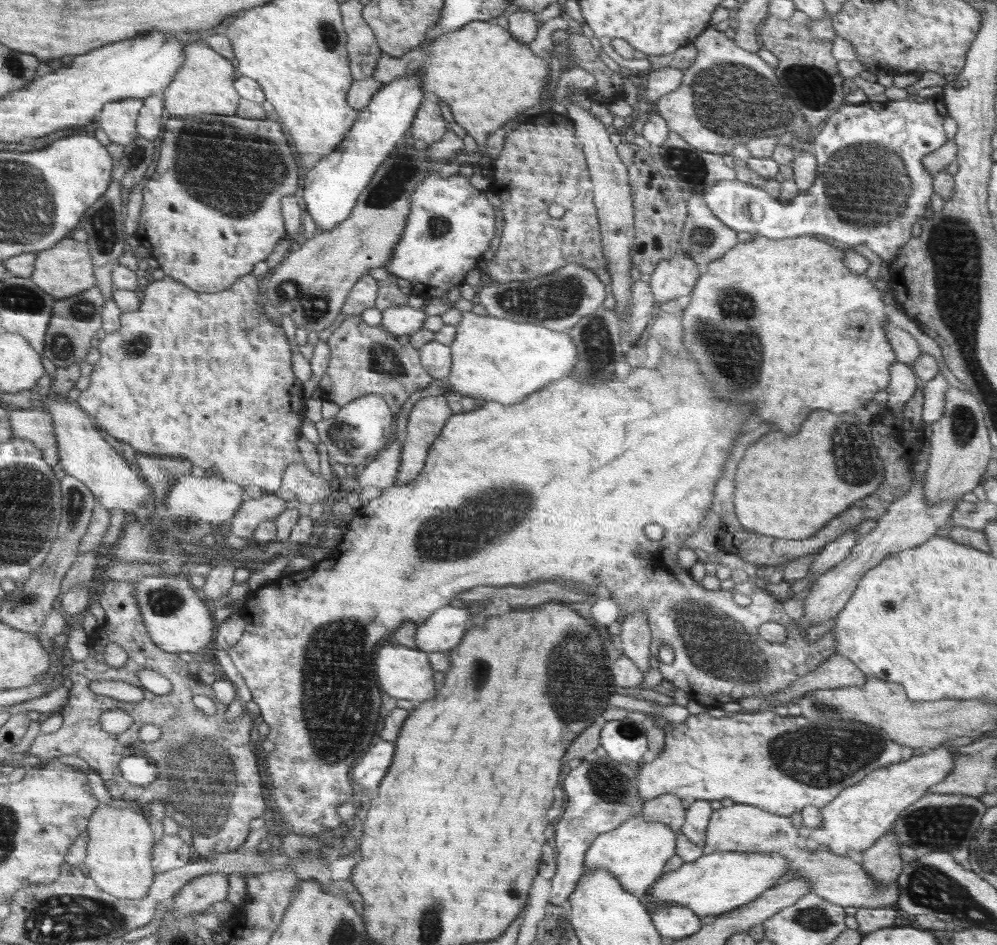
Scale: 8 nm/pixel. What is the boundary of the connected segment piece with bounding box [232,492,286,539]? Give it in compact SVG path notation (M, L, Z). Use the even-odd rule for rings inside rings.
M265 492L261 498L249 498L240 505L240 514L232 520L233 532L240 538L250 538L262 522L274 521L286 510L286 501L274 493Z

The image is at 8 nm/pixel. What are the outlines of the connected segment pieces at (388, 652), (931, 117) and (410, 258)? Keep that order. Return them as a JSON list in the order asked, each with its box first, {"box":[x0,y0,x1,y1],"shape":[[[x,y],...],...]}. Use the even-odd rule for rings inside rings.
[{"box":[376,641,438,702],"shape":[[[394,641],[386,643],[378,652],[376,672],[378,672],[382,688],[396,699],[422,702],[436,696],[438,684],[434,682],[434,672],[432,672],[428,653],[418,650],[418,648],[408,648]]]},{"box":[701,95,948,261],"shape":[[[942,95],[928,97],[923,103],[912,96],[896,101],[877,98],[860,104],[845,103],[828,118],[814,137],[811,153],[818,159],[819,176],[810,189],[799,191],[798,196],[782,203],[768,195],[762,187],[738,180],[722,180],[712,188],[701,191],[706,206],[737,233],[750,232],[771,239],[821,234],[849,246],[866,246],[883,261],[894,261],[900,249],[910,240],[912,224],[924,216],[928,198],[932,198],[935,177],[926,171],[922,160],[947,141],[943,122],[948,113]]]},{"box":[384,174,496,299],"shape":[[[432,174],[418,186],[411,197],[411,214],[403,238],[395,246],[394,256],[384,266],[396,277],[410,281],[416,297],[432,299],[448,293],[464,283],[465,277],[476,267],[478,258],[494,242],[496,212],[484,196],[485,192],[472,188],[468,178],[454,174],[442,178]]]}]

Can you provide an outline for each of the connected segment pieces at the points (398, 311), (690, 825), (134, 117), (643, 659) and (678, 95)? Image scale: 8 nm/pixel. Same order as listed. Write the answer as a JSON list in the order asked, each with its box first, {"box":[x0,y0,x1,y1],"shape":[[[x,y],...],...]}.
[{"box":[382,306,426,337],"shape":[[[396,306],[382,312],[382,326],[396,337],[412,336],[423,329],[426,320],[424,308],[414,310],[410,306]]]},{"box":[679,801,712,847],"shape":[[[692,801],[690,808],[685,810],[685,820],[679,833],[691,839],[696,846],[703,847],[712,812],[709,801]]]},{"box":[96,98,144,146],"shape":[[[144,98],[112,101],[103,110],[96,122],[98,122],[98,126],[106,129],[113,142],[128,146],[140,137],[139,116],[144,105]]]},{"box":[621,612,653,674],"shape":[[[642,612],[626,615],[621,625],[621,652],[634,662],[642,674],[650,670],[650,658],[653,657],[649,649],[651,632],[648,616]]]},{"box":[656,24,810,155],"shape":[[[713,24],[700,33],[694,42],[697,57],[683,72],[680,86],[662,95],[656,102],[660,116],[666,121],[670,131],[678,133],[690,146],[707,153],[724,155],[731,153],[734,146],[745,145],[748,141],[767,136],[782,136],[785,132],[793,132],[800,139],[802,129],[810,127],[806,124],[804,114],[796,108],[796,103],[776,75],[776,66],[764,58],[764,54],[744,50],[731,38],[730,33],[718,31]]]}]

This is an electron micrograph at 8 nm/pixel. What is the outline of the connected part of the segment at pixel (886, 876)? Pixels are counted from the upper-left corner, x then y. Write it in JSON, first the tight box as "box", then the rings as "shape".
{"box":[862,829,905,886],"shape":[[[890,829],[883,837],[876,840],[871,848],[862,851],[863,866],[875,878],[876,882],[887,886],[896,882],[903,872],[905,863],[902,859],[899,838]]]}

